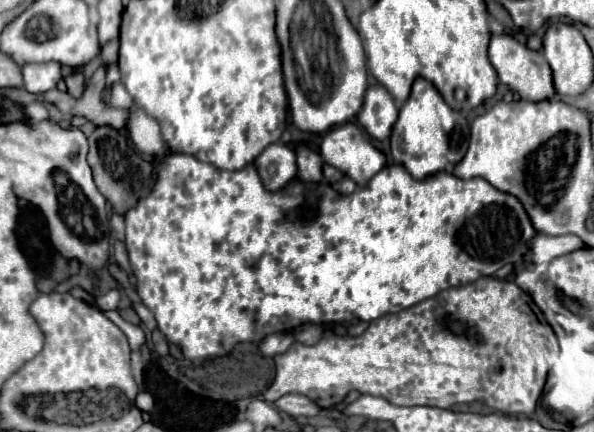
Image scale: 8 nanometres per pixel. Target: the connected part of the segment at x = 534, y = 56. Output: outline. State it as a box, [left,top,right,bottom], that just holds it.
[488,35,554,99]

